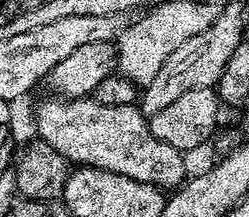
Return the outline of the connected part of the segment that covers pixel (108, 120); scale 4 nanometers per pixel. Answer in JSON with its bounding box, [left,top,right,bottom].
[36,97,187,191]

